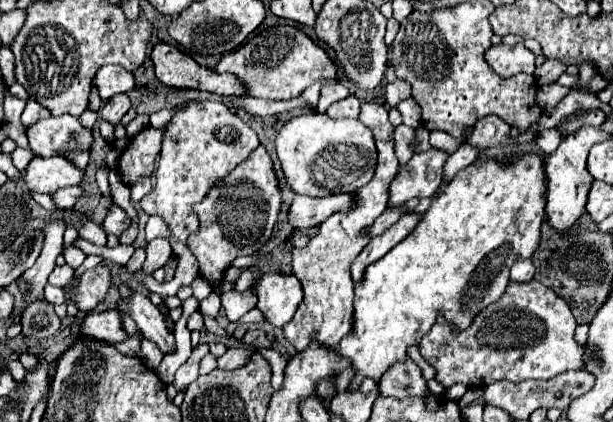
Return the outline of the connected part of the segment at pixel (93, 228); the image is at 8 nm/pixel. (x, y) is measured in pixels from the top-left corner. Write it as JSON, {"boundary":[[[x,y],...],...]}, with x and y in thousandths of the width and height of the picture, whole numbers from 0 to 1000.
{"boundary":[[[122,502],[122,514],[131,521],[134,536],[127,540],[127,550],[131,550],[131,559],[134,564],[140,564],[140,569],[147,569],[150,578],[157,578],[157,583],[173,581],[175,559],[173,552],[160,531],[153,531],[153,526],[142,521],[127,502]]]}

